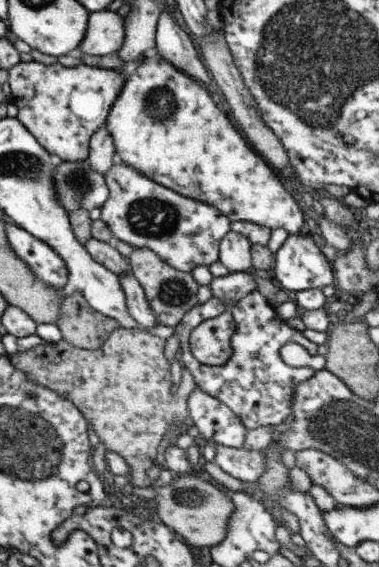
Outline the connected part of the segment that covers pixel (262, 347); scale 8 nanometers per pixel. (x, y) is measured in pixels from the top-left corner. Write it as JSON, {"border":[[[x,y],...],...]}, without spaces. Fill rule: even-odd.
{"border":[[[256,290],[249,292],[232,306],[225,306],[214,296],[201,305],[192,306],[172,328],[172,334],[180,341],[177,353],[179,364],[191,373],[196,387],[227,406],[240,418],[247,431],[266,424],[275,425],[287,421],[291,412],[292,388],[298,382],[311,378],[315,372],[308,366],[293,368],[281,361],[279,350],[287,342],[299,344],[310,357],[316,355],[317,345],[308,342],[301,331],[286,325],[286,320],[282,319],[276,313],[276,309]],[[223,311],[229,311],[234,322],[234,329],[229,338],[229,347],[233,352],[229,359],[219,366],[201,364],[189,351],[189,333],[203,320],[213,318]]]}

